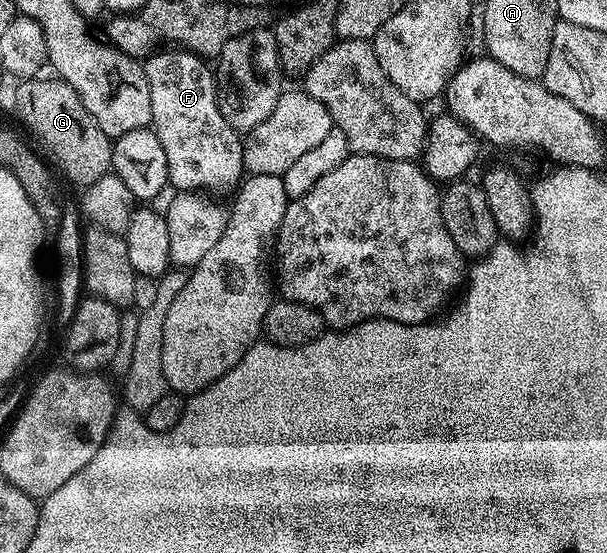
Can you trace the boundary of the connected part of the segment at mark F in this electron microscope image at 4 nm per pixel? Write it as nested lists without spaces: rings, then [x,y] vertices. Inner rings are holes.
[[[165,47],[150,53],[143,64],[147,87],[151,87],[151,128],[163,143],[163,155],[167,155],[169,184],[177,191],[232,190],[245,173],[245,143],[219,111],[215,73],[205,66],[206,58],[184,47]]]

